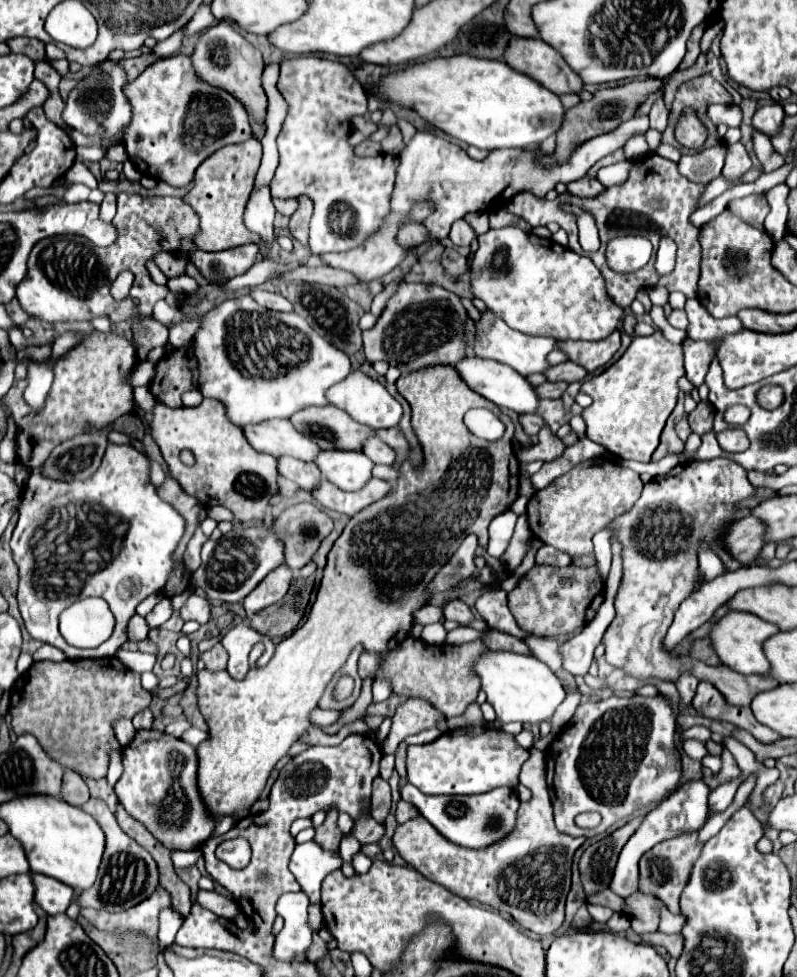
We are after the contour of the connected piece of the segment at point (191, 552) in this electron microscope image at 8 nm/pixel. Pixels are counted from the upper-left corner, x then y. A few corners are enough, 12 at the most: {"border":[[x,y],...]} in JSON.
{"border":[[201,530],[193,534],[183,556],[189,572],[201,565],[201,546],[207,540]]}

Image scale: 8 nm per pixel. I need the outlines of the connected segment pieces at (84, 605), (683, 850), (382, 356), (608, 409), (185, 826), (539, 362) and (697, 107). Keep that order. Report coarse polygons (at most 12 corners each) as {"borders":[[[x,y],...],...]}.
{"borders":[[[83,598],[59,616],[61,636],[95,648],[115,620],[101,598]],[[699,832],[665,840],[639,862],[639,892],[679,910],[705,844]],[[401,282],[363,332],[369,362],[401,374],[465,358],[467,310]],[[635,336],[581,386],[587,438],[649,462],[685,376],[681,344]],[[157,730],[123,748],[119,804],[167,850],[197,850],[217,818],[197,748]],[[481,314],[475,352],[521,376],[547,372],[553,338]],[[701,74],[679,86],[671,118],[693,108],[705,118],[713,102],[733,98],[713,76]]]}

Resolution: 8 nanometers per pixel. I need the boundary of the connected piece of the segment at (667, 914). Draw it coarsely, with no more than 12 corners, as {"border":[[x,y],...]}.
{"border":[[659,908],[659,932],[679,934],[687,916]]}

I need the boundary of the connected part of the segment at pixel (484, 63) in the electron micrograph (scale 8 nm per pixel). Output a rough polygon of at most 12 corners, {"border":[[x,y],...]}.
{"border":[[435,58],[385,100],[481,150],[531,150],[559,96],[503,60]]}

